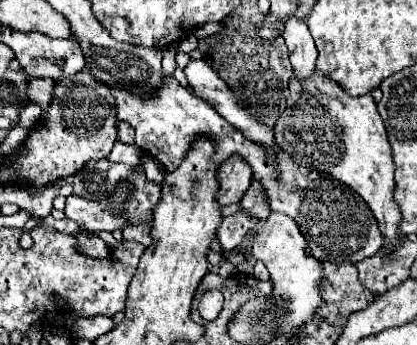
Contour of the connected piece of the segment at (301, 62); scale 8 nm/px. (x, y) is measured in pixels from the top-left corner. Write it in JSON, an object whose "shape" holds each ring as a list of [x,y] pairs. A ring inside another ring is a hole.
{"shape":[[[289,17],[285,21],[283,39],[285,39],[287,49],[289,49],[289,59],[291,59],[291,65],[295,69],[295,77],[307,79],[315,69],[317,49],[315,49],[313,37],[311,37],[305,21],[301,21],[297,17]]]}

